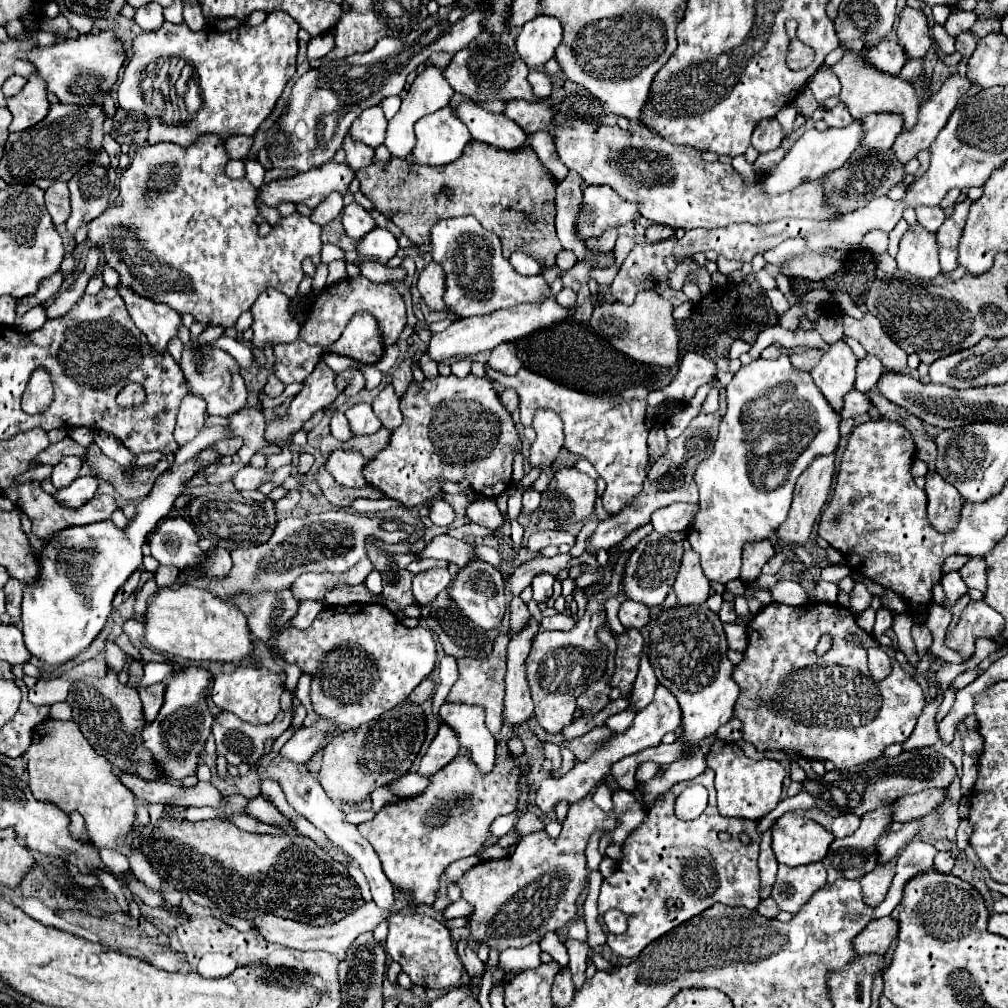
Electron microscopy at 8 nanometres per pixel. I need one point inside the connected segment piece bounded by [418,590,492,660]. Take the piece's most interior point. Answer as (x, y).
(459, 637)

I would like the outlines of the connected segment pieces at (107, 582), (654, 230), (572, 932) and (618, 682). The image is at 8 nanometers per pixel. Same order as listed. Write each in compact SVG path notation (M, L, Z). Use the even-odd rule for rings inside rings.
M214 446L204 448L192 460L172 466L160 474L150 494L136 506L136 516L126 528L116 528L112 520L94 522L90 526L68 526L60 534L52 534L46 546L36 554L38 578L24 586L22 598L22 632L24 644L48 670L76 658L102 632L112 600L128 576L142 566L142 544L156 530L158 522L168 516L184 486L202 470L220 464L222 456Z
M652 224L652 226L646 230L646 240L648 240L648 242L662 242L662 240L674 236L674 232L676 232L676 230L670 228L670 226Z
M578 918L578 920L574 920L574 922L570 924L568 936L562 936L562 940L566 940L566 938L576 938L576 940L580 940L580 942L586 942L586 924L584 924L582 918Z
M626 628L626 632L616 634L616 638L618 638L618 654L614 658L616 668L614 668L614 676L610 678L610 686L620 688L622 696L628 698L628 694L632 692L632 686L634 686L636 674L638 674L644 638L642 638L640 630L636 630L636 628Z

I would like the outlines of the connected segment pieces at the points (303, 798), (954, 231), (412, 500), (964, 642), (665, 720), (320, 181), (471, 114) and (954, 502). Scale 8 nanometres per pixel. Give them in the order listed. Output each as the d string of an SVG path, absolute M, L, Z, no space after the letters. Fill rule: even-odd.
M277 754L267 766L259 767L257 773L260 778L272 778L272 780L276 780L276 782L282 786L288 804L290 804L298 814L302 814L304 818L308 818L318 830L322 830L322 832L326 834L326 838L328 838L332 844L340 846L346 854L350 854L350 856L360 864L360 870L364 872L366 880L368 880L368 884L370 884L372 898L374 898L374 902L376 902L380 908L390 908L390 906L394 904L394 896L392 896L392 894L394 894L394 888L390 886L390 880L386 878L386 874L384 874L384 870L382 870L382 866L380 866L378 854L374 852L374 848L370 846L370 842L366 842L366 840L360 836L358 828L356 828L354 824L346 822L342 806L336 804L336 802L332 802L332 800L326 796L326 792L322 790L318 778L308 770L308 766L305 764L295 764L281 758L280 755ZM275 766L277 766L276 773L269 773Z
M966 198L964 202L958 202L954 206L954 214L944 220L944 224L938 228L938 254L940 254L940 266L944 274L950 274L958 268L958 242L960 234L968 216L970 200Z
M438 374L436 378L426 378L422 384L412 380L400 398L400 410L404 414L402 426L392 432L388 446L380 450L362 470L370 486L378 488L388 498L400 500L406 508L428 502L440 490L444 480L460 482L466 478L470 486L486 498L496 498L508 490L512 484L512 458L514 452L520 450L520 438L516 434L512 416L502 406L488 378L478 378L474 374L468 374L466 378Z
M984 598L968 602L960 614L956 630L944 638L944 644L968 660L974 654L974 644L978 638L988 638L996 642L998 648L1006 646L1006 640L1002 638L1002 616L990 608Z
M658 686L656 688L656 694L654 694L654 700L636 714L632 726L622 732L622 734L612 734L606 742L602 742L602 746L584 762L576 762L574 768L562 776L562 778L546 778L542 784L540 784L540 790L536 794L536 804L544 810L544 812L550 812L554 810L554 804L558 800L570 800L570 802L578 802L582 800L594 786L598 786L598 782L602 782L608 774L610 774L610 766L630 754L636 754L644 748L654 748L660 744L662 736L668 734L668 732L674 732L680 724L682 724L682 710L678 706L678 700L674 698L674 694L670 690L666 690L664 686Z
M330 160L326 166L318 166L294 178L272 180L268 186L260 188L260 200L268 206L278 206L280 202L302 202L308 208L316 208L330 192L346 196L350 182L352 168L346 162L336 164Z
M458 92L450 104L454 106L456 116L468 126L474 140L506 152L516 152L528 144L528 134L504 114L486 112L472 98L466 98Z
M938 472L926 474L926 494L928 494L928 520L938 532L950 532L958 526L960 510L964 498L948 484Z

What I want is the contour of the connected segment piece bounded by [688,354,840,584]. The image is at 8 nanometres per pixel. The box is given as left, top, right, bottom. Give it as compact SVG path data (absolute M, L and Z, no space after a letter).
M782 354L778 360L764 360L758 358L754 362L750 362L748 366L742 366L730 380L730 384L726 386L728 392L728 412L720 422L720 432L718 438L714 442L714 452L710 454L710 458L706 458L698 470L696 470L696 482L700 486L700 510L692 522L692 532L688 534L688 542L694 546L694 550L700 554L702 560L702 570L704 576L708 580L726 584L730 580L740 578L740 558L742 558L742 546L746 542L754 542L754 540L762 540L762 538L772 538L772 532L786 520L790 504L792 504L792 490L794 484L798 480L798 476L806 470L806 466L820 454L830 454L834 452L834 448L838 448L840 442L840 432L838 432L838 424L840 424L840 416L834 414L834 410L830 410L830 404L826 402L826 398L822 398L822 394L818 394L818 386L814 384L814 380L810 378L810 372L802 372L798 368L792 366L788 354Z

